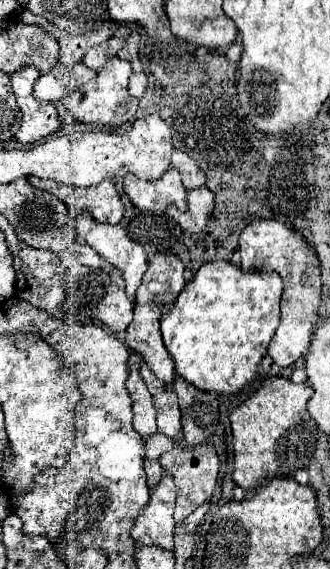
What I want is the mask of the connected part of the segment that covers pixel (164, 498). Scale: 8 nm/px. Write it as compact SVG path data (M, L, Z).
M163 471L161 481L151 489L149 503L137 515L131 529L131 537L143 545L159 545L163 549L173 549L173 505L175 505L175 485L173 477Z

